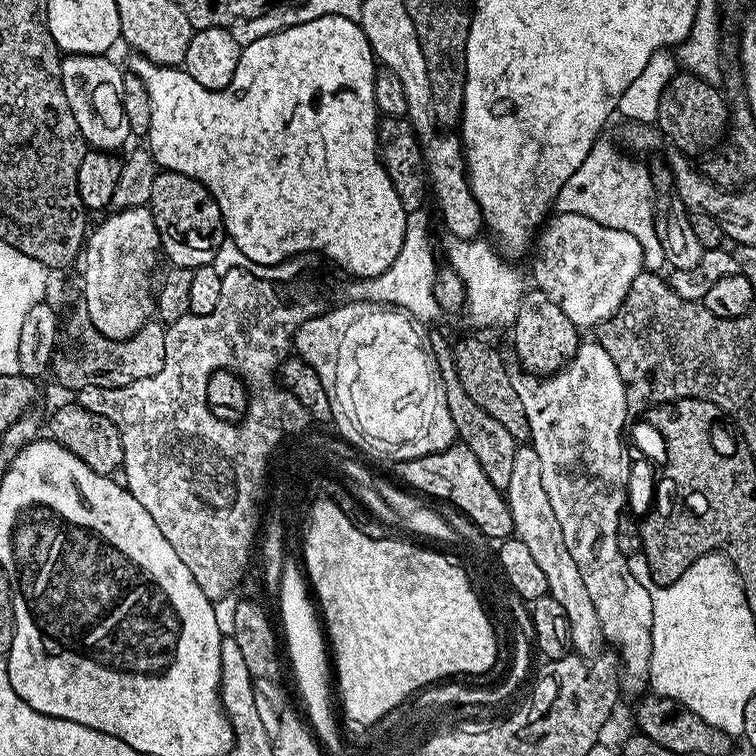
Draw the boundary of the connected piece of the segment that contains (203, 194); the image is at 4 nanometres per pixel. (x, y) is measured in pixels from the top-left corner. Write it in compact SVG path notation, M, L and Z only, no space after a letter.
M157 171L154 190L147 207L152 209L154 226L158 226L160 246L168 264L178 268L195 269L212 264L226 244L222 210L214 202L214 194L194 178L177 172Z

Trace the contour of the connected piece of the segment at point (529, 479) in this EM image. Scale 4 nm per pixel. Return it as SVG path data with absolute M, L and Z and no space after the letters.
M530 446L517 447L506 499L512 515L513 533L519 540L526 542L531 556L546 573L548 595L554 598L554 602L558 602L558 606L562 606L562 610L566 610L566 618L570 622L571 651L585 658L599 656L606 648L602 622L598 622L598 610L594 610L594 602L590 602L586 582L582 582L582 574L570 550L566 550L562 526L558 526L558 518L550 507L550 498L546 498L546 486L542 486L542 462L538 462L538 454Z

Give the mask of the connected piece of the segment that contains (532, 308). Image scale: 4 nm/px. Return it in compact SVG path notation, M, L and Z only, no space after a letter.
M528 290L518 308L517 320L510 327L512 344L516 347L516 356L525 364L532 374L551 374L559 372L565 363L575 356L582 342L581 329L577 328L566 314L562 314L562 306L554 302L546 293L539 290Z

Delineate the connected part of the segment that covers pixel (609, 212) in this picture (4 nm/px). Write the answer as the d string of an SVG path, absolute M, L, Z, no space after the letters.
M607 138L597 140L590 154L586 154L586 162L582 162L582 166L570 174L570 182L566 182L564 189L556 196L554 208L557 213L582 214L602 222L602 226L634 235L643 248L645 269L659 273L667 263L654 226L656 201L652 190L652 175L647 167L643 168L638 161L631 160L636 158L617 144Z

